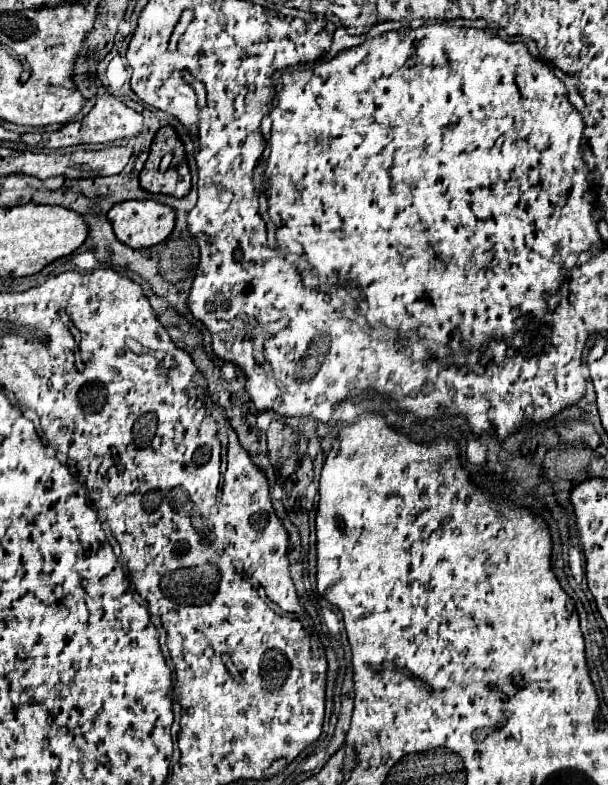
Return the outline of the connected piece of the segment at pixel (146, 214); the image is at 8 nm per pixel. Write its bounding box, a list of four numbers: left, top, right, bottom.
[109,199,175,249]

